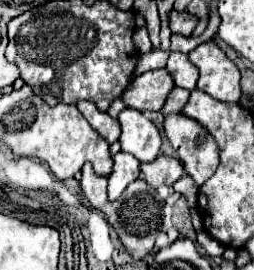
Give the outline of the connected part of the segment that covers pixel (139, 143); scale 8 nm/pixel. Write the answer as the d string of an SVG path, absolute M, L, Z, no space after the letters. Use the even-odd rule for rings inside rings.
M124 109L118 115L118 121L122 125L122 135L118 139L122 151L134 155L140 163L146 163L158 157L160 133L150 119L146 119L136 109Z

